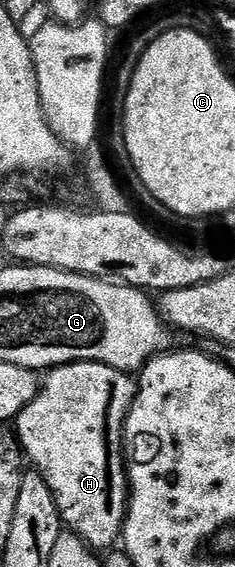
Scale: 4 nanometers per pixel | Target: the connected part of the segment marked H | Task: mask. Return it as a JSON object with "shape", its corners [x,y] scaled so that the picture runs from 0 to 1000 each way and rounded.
{"shape":[[[298,638],[281,646],[226,647],[174,668],[153,705],[136,705],[136,713],[119,713],[68,739],[68,778],[123,820],[204,854],[268,929],[357,951],[387,966],[481,965],[515,951],[519,928],[536,922],[553,852],[528,817],[528,760],[574,693],[574,668],[540,654],[498,653],[438,638]]]}

